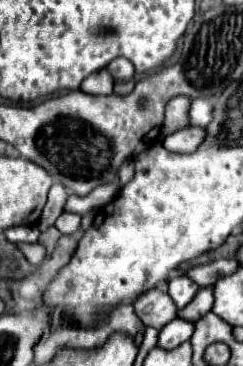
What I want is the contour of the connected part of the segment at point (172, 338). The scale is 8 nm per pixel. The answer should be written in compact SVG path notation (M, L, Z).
M174 318L172 322L168 322L168 324L160 330L160 334L158 334L158 348L172 350L174 346L190 340L192 330L194 330L194 324L192 324L192 322Z

